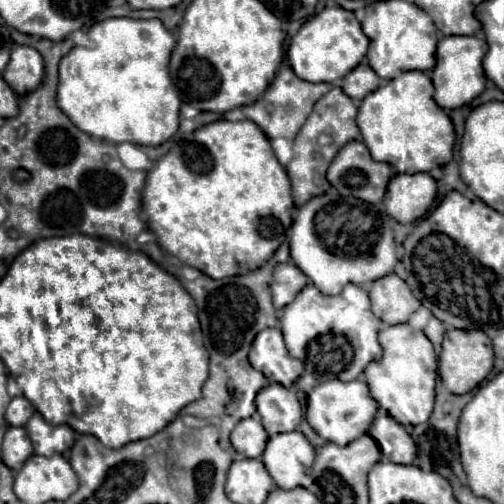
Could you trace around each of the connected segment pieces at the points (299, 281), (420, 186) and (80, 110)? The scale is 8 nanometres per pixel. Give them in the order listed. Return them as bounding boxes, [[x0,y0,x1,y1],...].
[[271,263,307,309],[385,173,437,223],[57,17,181,145]]

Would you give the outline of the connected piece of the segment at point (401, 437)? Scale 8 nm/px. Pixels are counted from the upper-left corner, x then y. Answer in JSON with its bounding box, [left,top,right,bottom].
[369,415,417,465]

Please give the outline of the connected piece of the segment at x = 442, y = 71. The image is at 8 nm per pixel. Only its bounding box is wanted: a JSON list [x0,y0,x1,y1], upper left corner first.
[433,37,487,109]

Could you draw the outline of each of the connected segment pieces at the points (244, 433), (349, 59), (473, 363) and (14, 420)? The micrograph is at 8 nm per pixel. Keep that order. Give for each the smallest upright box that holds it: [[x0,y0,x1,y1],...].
[[231,415,267,457],[287,7,369,83],[439,329,493,393],[5,397,35,425]]

